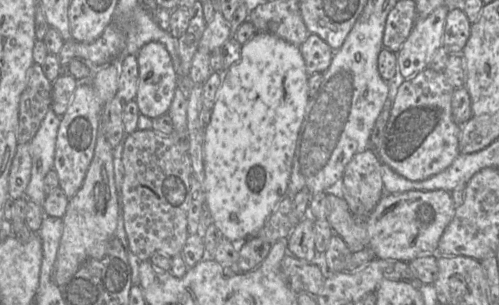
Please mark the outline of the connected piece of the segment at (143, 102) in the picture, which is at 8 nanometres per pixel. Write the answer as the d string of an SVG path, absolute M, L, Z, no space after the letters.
M151 41L136 56L139 75L135 101L140 114L149 118L167 114L177 88L169 52L160 42Z

